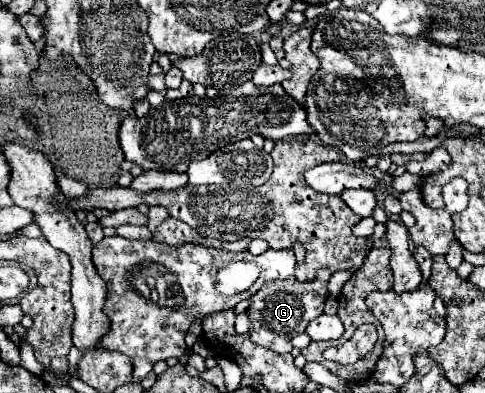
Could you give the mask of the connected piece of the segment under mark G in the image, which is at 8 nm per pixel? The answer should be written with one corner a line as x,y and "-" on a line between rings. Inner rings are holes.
320,270
316,280
312,282
298,282
296,278
288,280
276,280
266,282
254,296
252,304
248,308
248,318
252,322
250,326
250,338
272,352
286,354
292,352
292,338
300,332
305,332
310,321
324,312
324,302
328,298
326,282
330,278
328,270

